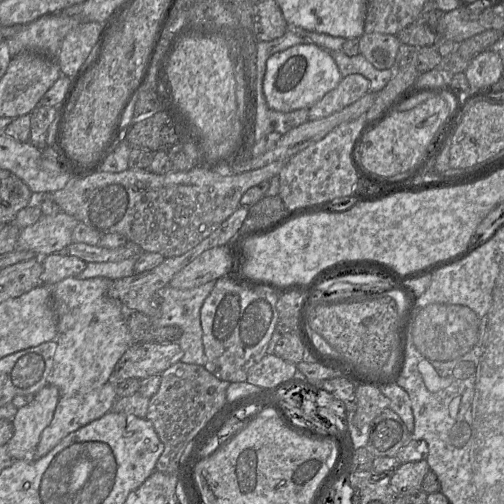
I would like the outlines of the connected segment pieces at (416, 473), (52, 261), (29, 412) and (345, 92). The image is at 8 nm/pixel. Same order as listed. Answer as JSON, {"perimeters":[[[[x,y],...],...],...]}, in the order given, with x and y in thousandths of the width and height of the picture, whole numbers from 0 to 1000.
{"perimeters":[[[[845,913],[794,919],[774,944],[774,958],[788,984],[812,984],[837,972],[837,956],[853,929]]],[[[105,502],[81,514],[81,562],[91,567],[107,565],[135,550],[153,550],[173,524],[155,510],[121,502]]],[[[93,762],[67,782],[67,792],[36,810],[24,833],[26,865],[14,879],[14,895],[30,913],[58,909],[73,887],[85,853],[101,839],[119,776]]],[[[692,147],[671,171],[611,216],[613,238],[631,238],[667,224],[712,198],[732,181],[732,159],[716,147]]]]}

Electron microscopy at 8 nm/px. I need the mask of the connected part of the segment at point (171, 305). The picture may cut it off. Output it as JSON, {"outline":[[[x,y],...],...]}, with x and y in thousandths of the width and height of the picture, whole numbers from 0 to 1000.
{"outline":[[[415,558],[381,573],[349,573],[335,565],[313,577],[321,591],[317,627],[302,633],[304,647],[351,647],[359,653],[359,669],[351,683],[363,694],[357,718],[405,726],[409,706],[401,679],[401,649],[397,637],[397,615],[405,595],[413,589],[427,565],[427,558]]]}

